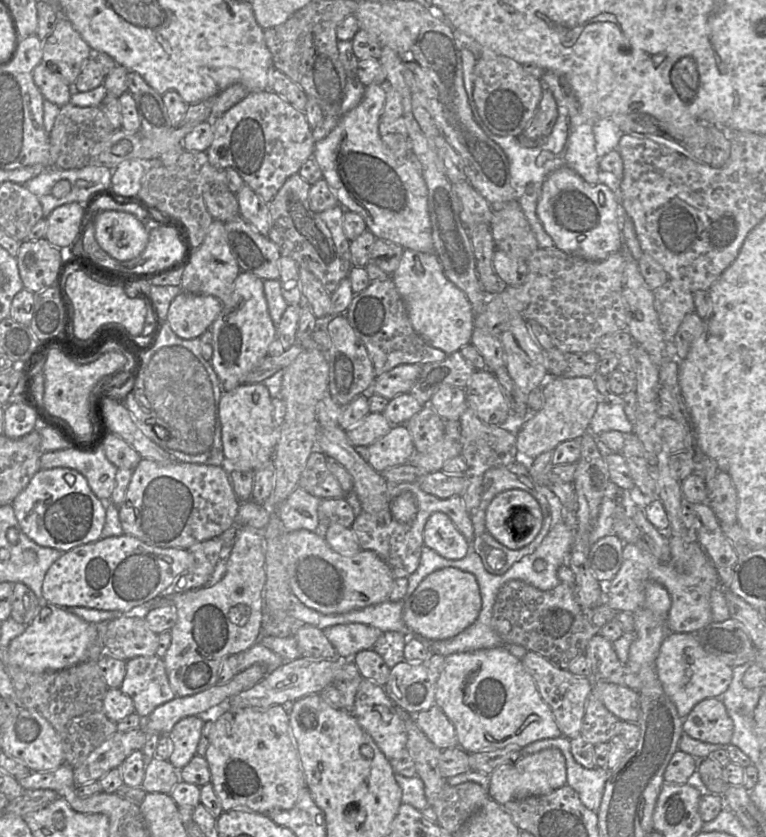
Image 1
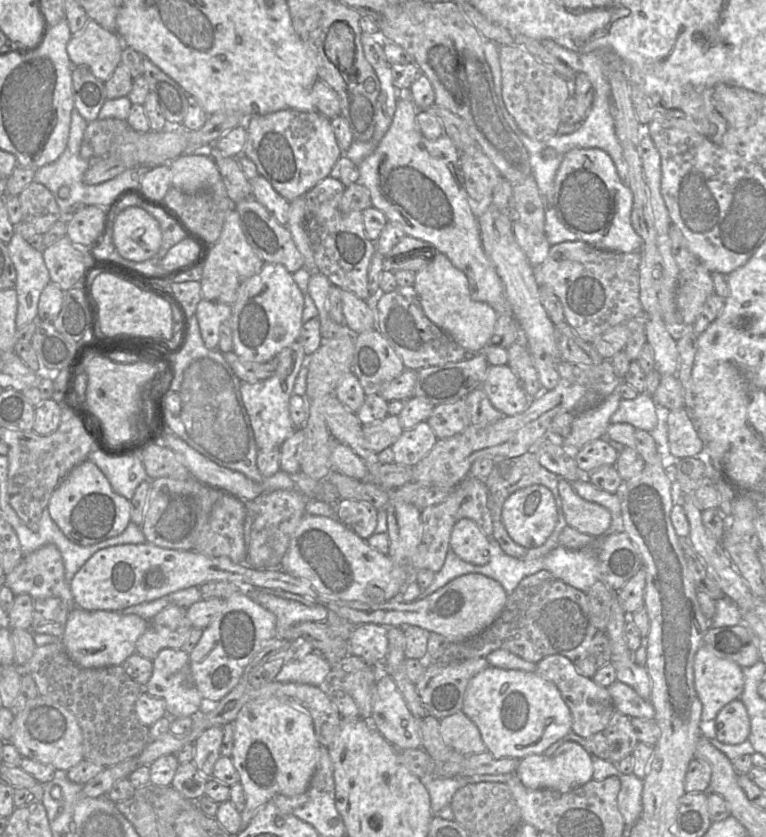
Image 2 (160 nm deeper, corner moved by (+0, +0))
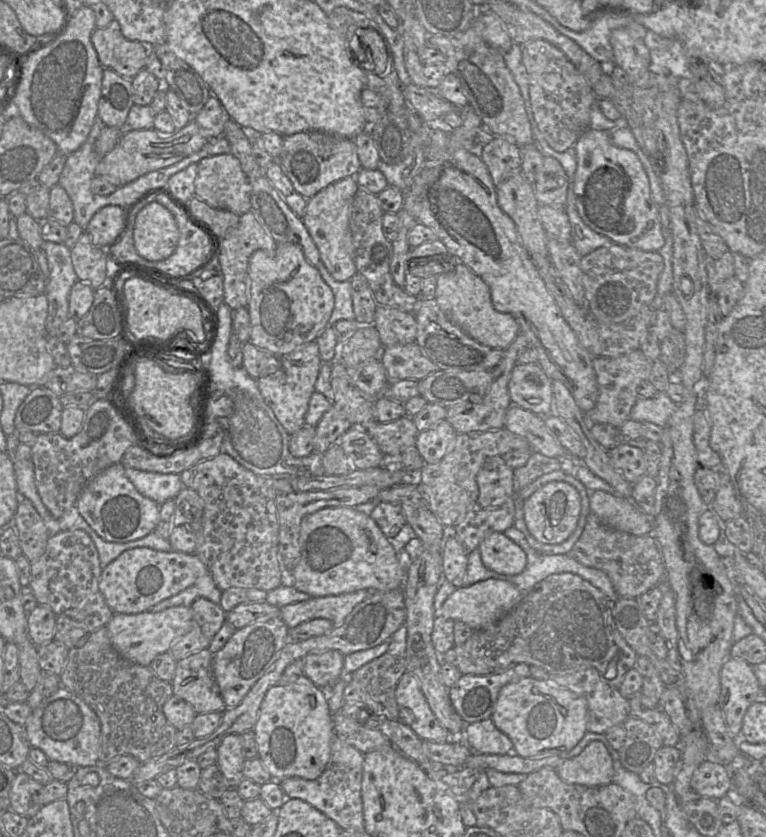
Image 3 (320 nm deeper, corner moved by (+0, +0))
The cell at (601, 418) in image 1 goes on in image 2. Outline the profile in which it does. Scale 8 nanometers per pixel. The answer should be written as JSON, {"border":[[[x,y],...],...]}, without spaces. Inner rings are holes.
{"border":[[[645,393],[634,399],[622,399],[610,423],[629,423],[637,430],[650,432],[658,424],[657,405],[653,397]]]}

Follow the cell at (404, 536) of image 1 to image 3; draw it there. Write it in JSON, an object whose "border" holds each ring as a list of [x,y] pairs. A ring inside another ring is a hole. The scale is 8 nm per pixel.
{"border":[[[502,456],[489,458],[477,474],[478,499],[465,519],[452,529],[452,535],[468,551],[478,548],[492,532],[504,532],[514,523],[516,492],[513,487],[514,469],[507,466]]]}

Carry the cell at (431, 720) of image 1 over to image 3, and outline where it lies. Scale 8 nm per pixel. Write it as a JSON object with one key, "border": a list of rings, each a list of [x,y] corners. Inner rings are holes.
{"border":[[[491,720],[466,723],[462,733],[457,737],[459,740],[464,742],[473,751],[473,753],[491,755],[514,754],[514,746],[510,738],[500,731]]]}

